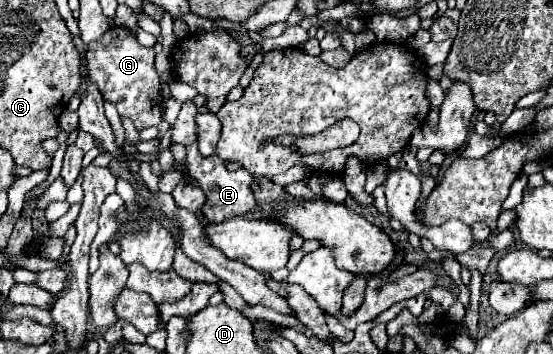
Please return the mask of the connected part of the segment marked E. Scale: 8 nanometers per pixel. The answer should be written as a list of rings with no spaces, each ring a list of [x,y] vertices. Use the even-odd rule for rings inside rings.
[[[189,144],[187,146],[187,156],[185,156],[185,176],[195,182],[199,188],[203,188],[207,200],[205,200],[205,206],[203,206],[203,216],[213,222],[213,224],[219,224],[227,218],[235,218],[235,216],[243,216],[247,214],[249,210],[255,208],[255,196],[251,192],[251,180],[253,176],[249,172],[225,172],[225,162],[217,156],[217,154],[211,154],[211,156],[201,156],[197,144]]]

